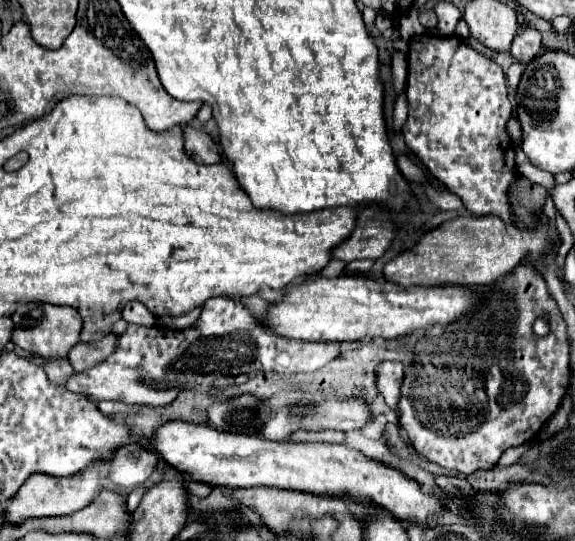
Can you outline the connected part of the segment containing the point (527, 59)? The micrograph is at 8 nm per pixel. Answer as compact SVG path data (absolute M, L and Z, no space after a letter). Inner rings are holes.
M523 27L517 37L513 39L511 45L511 55L519 61L519 63L531 63L533 57L541 55L543 45L541 45L541 33L533 27Z

